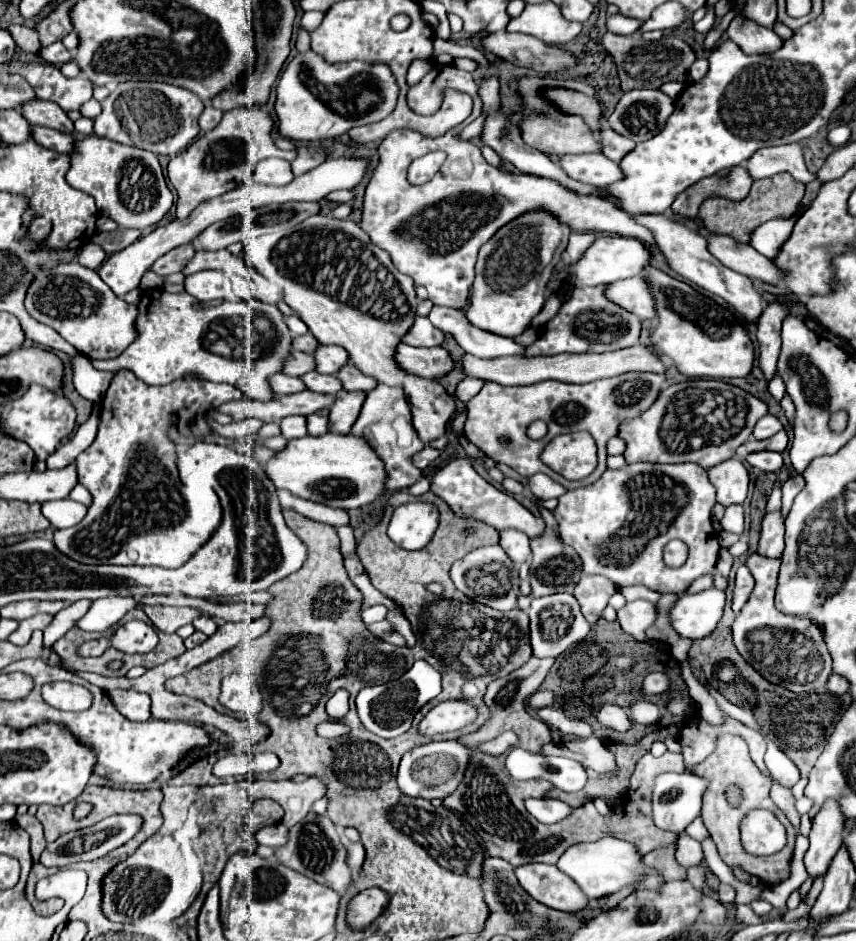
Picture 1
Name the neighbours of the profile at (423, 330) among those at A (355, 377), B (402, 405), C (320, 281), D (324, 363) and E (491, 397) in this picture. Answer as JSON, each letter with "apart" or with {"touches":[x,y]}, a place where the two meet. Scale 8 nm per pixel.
{"A":"apart","B":"apart","C":{"touches":[409,329]},"D":"apart","E":"apart"}

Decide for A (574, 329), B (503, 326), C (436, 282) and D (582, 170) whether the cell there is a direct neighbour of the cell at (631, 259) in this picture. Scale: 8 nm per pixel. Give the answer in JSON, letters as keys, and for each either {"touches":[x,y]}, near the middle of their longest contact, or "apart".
{"A":{"touches":[589,285]},"B":{"touches":[548,282]},"C":{"touches":[626,236]},"D":"apart"}

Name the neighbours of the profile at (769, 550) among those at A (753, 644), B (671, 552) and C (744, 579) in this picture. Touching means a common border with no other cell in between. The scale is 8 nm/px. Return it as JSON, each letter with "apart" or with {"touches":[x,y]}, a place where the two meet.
{"A":{"touches":[767,556]},"B":"apart","C":"apart"}

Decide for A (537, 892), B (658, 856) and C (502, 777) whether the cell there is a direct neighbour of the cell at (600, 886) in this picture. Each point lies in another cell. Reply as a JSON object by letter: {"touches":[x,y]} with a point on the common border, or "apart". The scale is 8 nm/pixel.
{"A":{"touches":[574,882]},"B":{"touches":[653,867]},"C":{"touches":[622,839]}}

